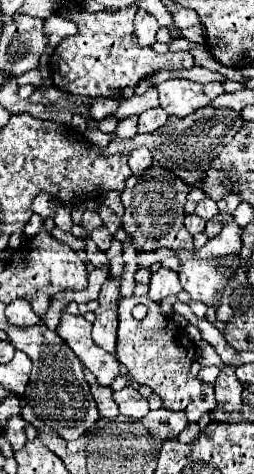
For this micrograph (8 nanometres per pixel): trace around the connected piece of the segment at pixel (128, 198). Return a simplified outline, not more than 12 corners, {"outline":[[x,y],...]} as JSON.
{"outline":[[161,165],[129,177],[121,219],[137,251],[193,251],[189,187]]}

